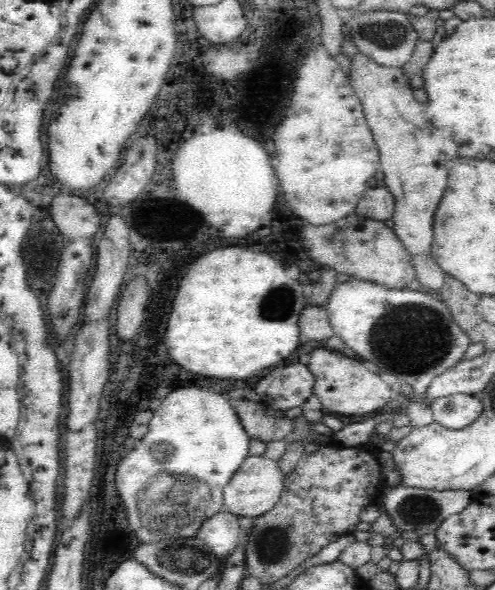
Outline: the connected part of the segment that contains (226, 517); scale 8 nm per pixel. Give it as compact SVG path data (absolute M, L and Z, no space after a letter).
M223 510L200 525L197 537L205 542L216 556L227 557L240 542L238 516Z

